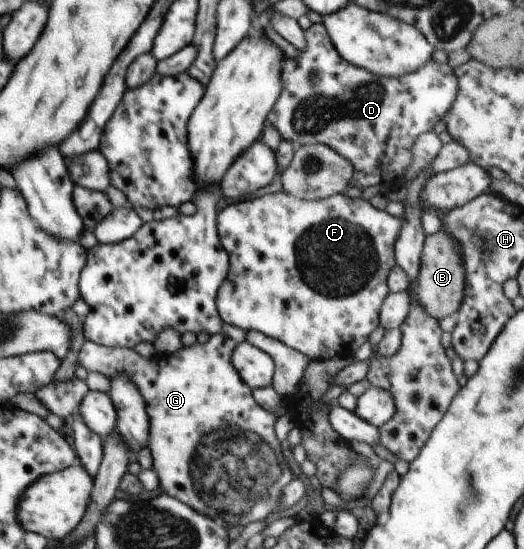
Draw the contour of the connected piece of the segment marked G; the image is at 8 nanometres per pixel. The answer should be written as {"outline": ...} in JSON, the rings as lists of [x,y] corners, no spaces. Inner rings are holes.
{"outline":[[[221,332],[211,335],[205,344],[196,342],[190,348],[183,346],[175,354],[157,353],[152,359],[144,359],[135,349],[85,341],[77,363],[87,372],[100,372],[108,379],[125,373],[139,387],[150,420],[147,447],[152,454],[152,469],[157,473],[166,495],[177,498],[213,520],[221,516],[229,526],[239,524],[245,528],[247,524],[265,519],[279,510],[279,496],[292,481],[292,473],[276,435],[277,416],[255,402],[252,388],[243,382],[232,365],[231,355],[235,347],[235,341]]]}

